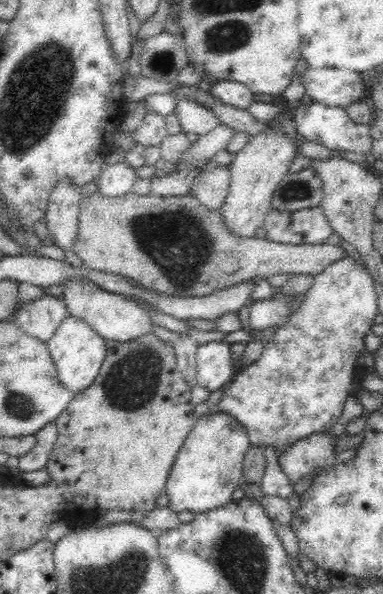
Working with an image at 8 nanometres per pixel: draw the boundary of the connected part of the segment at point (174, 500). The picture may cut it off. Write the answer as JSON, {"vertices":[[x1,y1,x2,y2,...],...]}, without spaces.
{"vertices":[[218,412,213,413,213,415,207,413,201,416,187,434,169,470,164,491,169,500,168,509,179,514,183,511,198,514,223,507,226,503,229,503,232,500,231,493,244,482,242,474,243,460,249,446,251,445,246,429,235,418,231,418,231,415]]}

